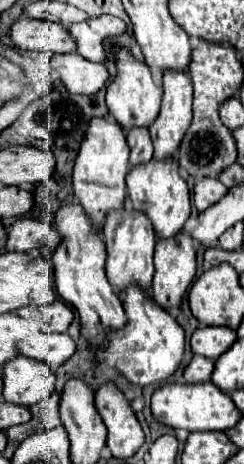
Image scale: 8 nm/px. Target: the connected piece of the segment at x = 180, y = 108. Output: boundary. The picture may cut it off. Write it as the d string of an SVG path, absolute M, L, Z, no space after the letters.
M166 70L162 74L164 96L156 120L150 126L154 158L176 152L192 120L192 80L186 72Z

